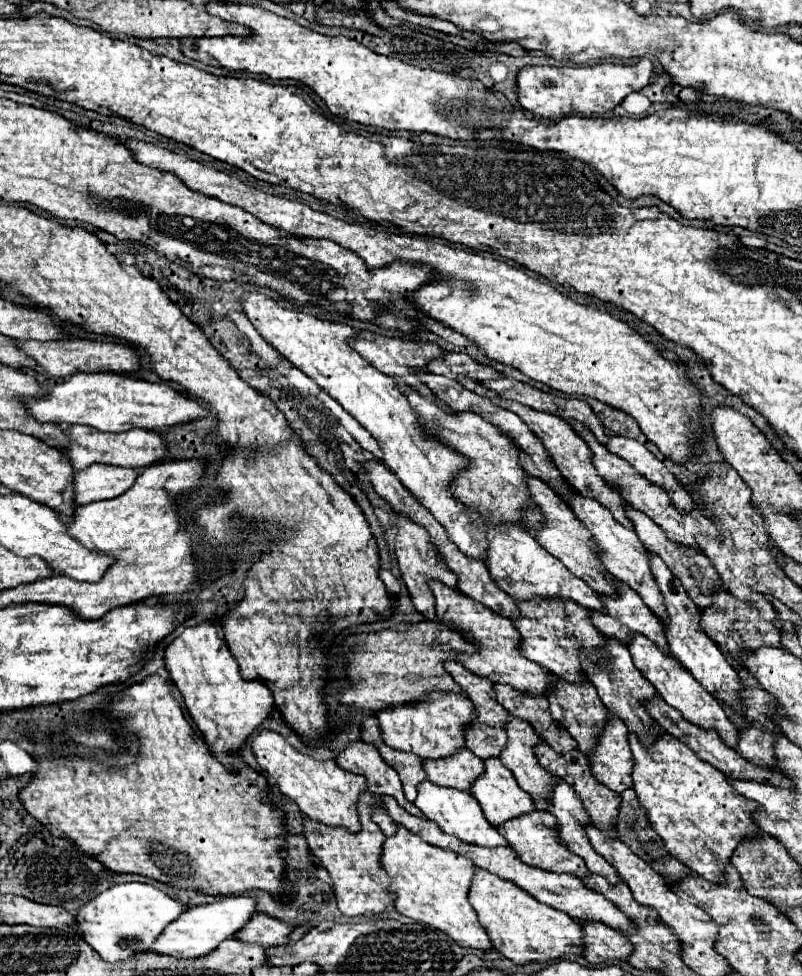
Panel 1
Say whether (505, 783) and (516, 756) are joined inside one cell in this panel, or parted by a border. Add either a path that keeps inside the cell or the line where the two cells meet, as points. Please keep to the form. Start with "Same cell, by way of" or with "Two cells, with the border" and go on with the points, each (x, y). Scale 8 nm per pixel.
Two cells, with the border (500, 758), (500, 761), (512, 772), (512, 775), (514, 775), (514, 779), (516, 779), (518, 785), (532, 798), (532, 801), (535, 805), (535, 810)

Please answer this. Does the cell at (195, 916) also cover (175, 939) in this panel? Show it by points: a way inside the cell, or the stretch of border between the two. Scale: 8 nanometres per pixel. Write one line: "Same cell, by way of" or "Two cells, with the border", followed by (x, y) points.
Same cell, by way of (193, 942)

